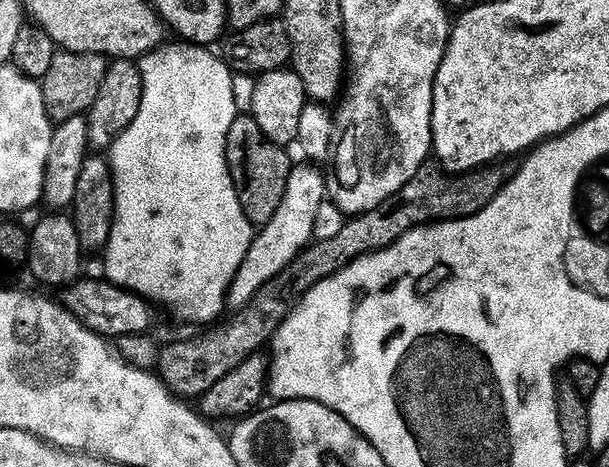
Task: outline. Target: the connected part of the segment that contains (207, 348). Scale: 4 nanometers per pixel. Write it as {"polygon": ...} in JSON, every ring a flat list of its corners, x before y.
{"polygon":[[493,163,485,168,475,169,472,173,459,175,446,173,439,167,420,169,418,175,414,175,414,179,410,179,410,183,402,187,402,191,386,199,382,207,374,207,374,211,366,211,359,217,351,218,347,222,349,225,342,226,333,237,328,237,325,241,317,240,309,245,287,270,289,294,282,289,273,288,269,301,252,301,233,316,236,318,225,329,216,329,197,341,176,341,173,345,163,346,158,362,160,380,171,393,181,399,203,397,206,391,210,391,210,387,214,387,214,383,230,375,230,371,237,369,249,357,259,354,263,350,260,348,263,345,265,348,271,342,288,316,294,299,304,297,315,285,322,283,327,277,333,277,350,262,380,249,389,249,395,241,401,241,411,229,419,229,445,219,473,217,475,213,481,213,512,180,514,169,508,165,511,164]]}

